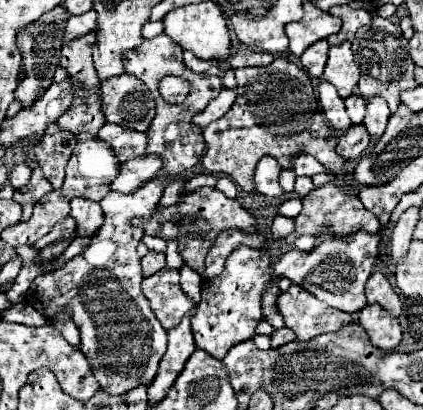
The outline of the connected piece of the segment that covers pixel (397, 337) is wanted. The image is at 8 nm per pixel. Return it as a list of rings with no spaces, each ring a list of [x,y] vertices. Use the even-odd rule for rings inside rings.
[[[367,305],[359,313],[359,323],[371,337],[371,343],[383,351],[393,351],[401,343],[401,327],[397,317],[385,313],[381,305]]]

